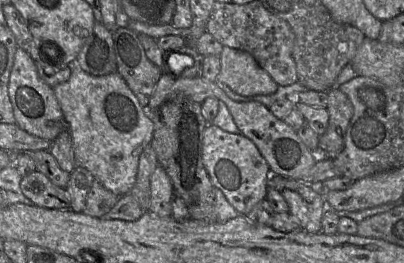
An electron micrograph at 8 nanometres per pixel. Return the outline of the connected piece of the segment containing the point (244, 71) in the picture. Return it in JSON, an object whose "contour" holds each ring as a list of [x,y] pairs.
{"contour":[[[223,46],[220,63],[221,69],[215,82],[227,85],[241,96],[269,95],[279,87],[247,51]]]}

